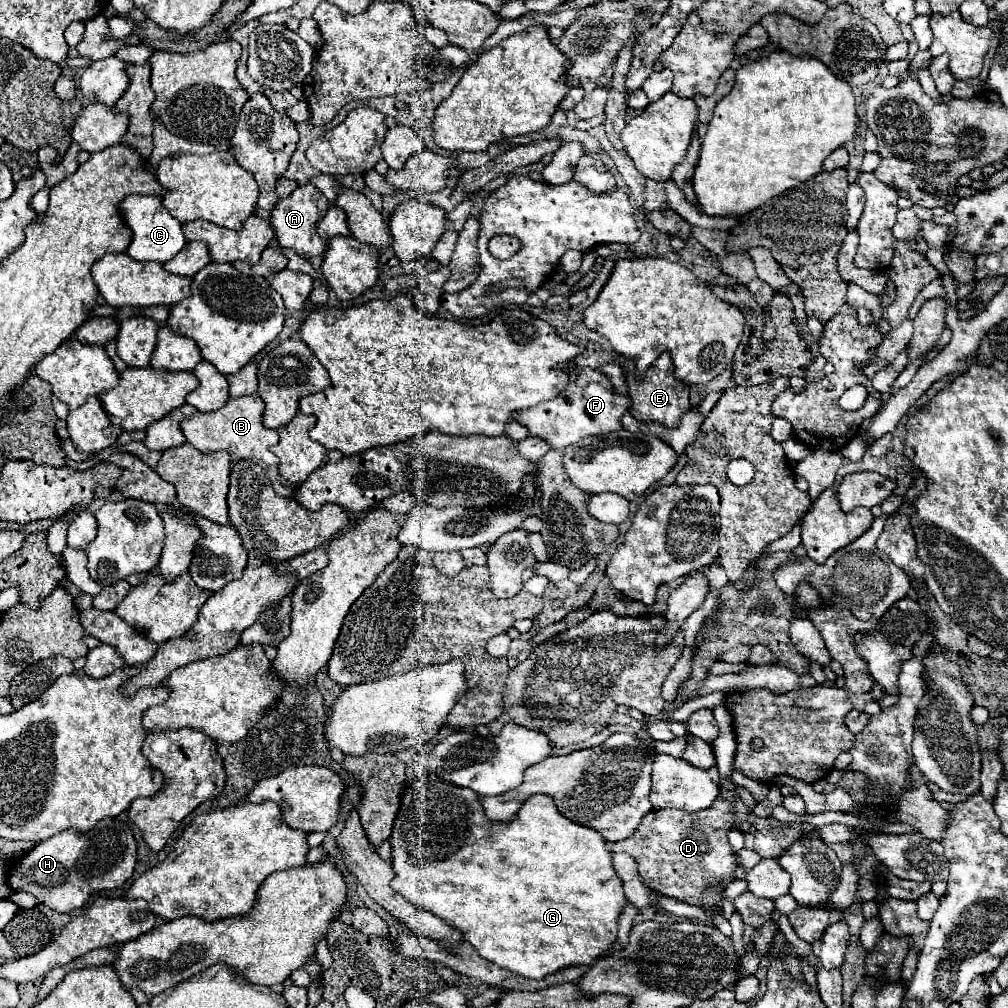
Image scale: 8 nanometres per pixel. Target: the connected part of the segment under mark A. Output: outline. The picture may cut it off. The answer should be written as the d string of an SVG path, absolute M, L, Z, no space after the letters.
M312 184L298 186L288 198L278 200L278 204L270 212L270 216L272 216L272 226L274 226L276 240L280 242L280 246L292 248L300 256L304 256L304 258L312 258L312 256L324 254L326 242L318 236L316 224L318 224L320 218L324 218L328 208L330 208L330 200L324 198L324 194L316 186L312 186Z

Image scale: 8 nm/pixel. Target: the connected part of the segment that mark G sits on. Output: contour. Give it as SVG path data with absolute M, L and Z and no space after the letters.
M434 778L428 782L418 782L418 780L408 782L406 780L404 792L400 796L400 810L398 810L398 816L394 818L392 836L388 842L392 846L392 860L394 860L392 868L396 872L396 878L392 880L392 888L396 888L396 892L404 894L404 898L408 902L416 902L416 906L422 906L424 910L432 912L434 916L442 918L444 922L448 922L450 926L460 930L464 940L468 940L478 950L478 954L482 954L490 962L496 962L498 966L502 966L510 972L516 972L524 978L538 980L546 974L552 974L552 972L562 970L572 964L590 964L594 958L606 954L612 948L612 942L616 942L616 922L618 922L618 914L622 912L622 908L626 904L626 896L622 890L622 880L616 876L616 870L612 866L612 852L606 850L606 842L600 834L596 834L594 830L584 828L580 824L574 824L572 820L562 816L556 810L554 798L550 798L546 794L530 796L524 802L524 806L518 810L514 820L490 822L482 808L480 796L476 796L476 792L472 792L468 788L452 786L450 782L444 782L440 778Z

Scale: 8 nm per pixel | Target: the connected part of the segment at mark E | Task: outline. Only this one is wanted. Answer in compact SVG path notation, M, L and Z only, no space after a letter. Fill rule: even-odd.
M668 352L662 353L662 356L655 360L654 364L644 372L642 378L637 378L634 374L635 366L632 360L625 360L622 367L626 374L626 383L628 394L632 398L632 416L640 422L658 422L668 428L676 428L680 424L680 418L692 408L690 406L690 388L688 384L680 382L674 378L674 365Z

